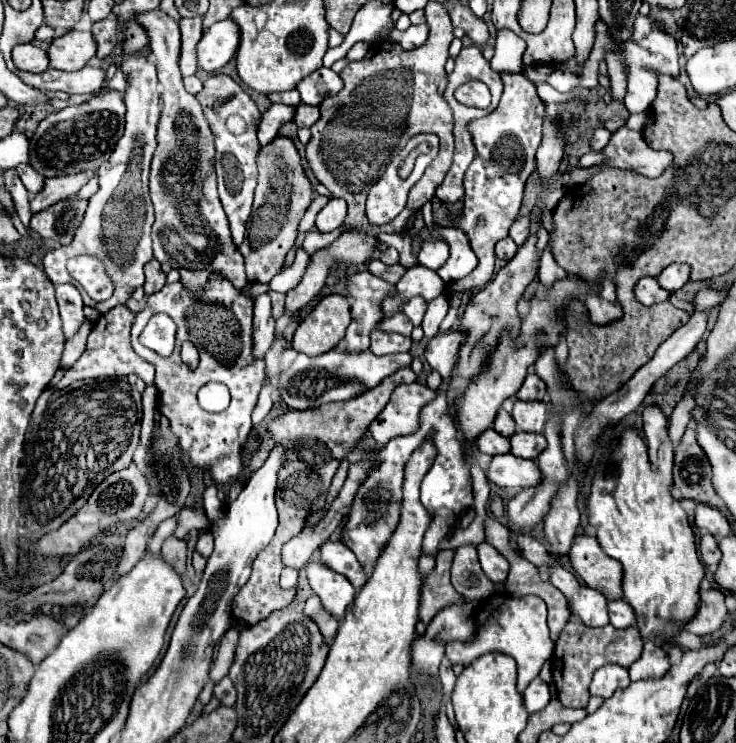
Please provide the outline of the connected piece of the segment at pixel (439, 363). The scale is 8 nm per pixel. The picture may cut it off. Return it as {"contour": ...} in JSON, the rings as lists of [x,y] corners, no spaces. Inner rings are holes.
{"contour":[[[453,332],[453,334],[437,334],[435,338],[431,338],[431,342],[425,348],[425,360],[429,362],[429,366],[443,376],[443,380],[449,380],[453,366],[457,362],[457,352],[459,346],[463,344],[465,336],[461,332]]]}

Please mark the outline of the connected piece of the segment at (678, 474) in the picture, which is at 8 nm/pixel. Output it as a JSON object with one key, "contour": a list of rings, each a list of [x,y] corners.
{"contour":[[[687,428],[679,446],[675,448],[675,486],[681,490],[683,498],[709,504],[715,498],[711,474],[711,462],[697,442],[697,430]]]}

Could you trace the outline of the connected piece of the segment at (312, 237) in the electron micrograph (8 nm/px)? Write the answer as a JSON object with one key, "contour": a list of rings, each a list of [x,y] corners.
{"contour":[[[341,228],[339,230],[333,230],[333,232],[327,232],[327,234],[325,232],[319,232],[319,230],[309,230],[307,236],[305,236],[305,242],[303,242],[303,248],[307,250],[307,254],[317,252],[319,248],[331,244],[335,240],[335,236],[339,236],[339,232],[341,232]]]}

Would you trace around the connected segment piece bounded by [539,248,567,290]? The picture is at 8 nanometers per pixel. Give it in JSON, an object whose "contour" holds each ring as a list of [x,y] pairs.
{"contour":[[[545,248],[543,256],[541,256],[541,260],[539,260],[539,282],[543,284],[545,290],[551,290],[553,284],[559,282],[559,280],[563,280],[563,278],[567,278],[565,270],[557,266],[557,262],[553,260],[549,248]]]}

